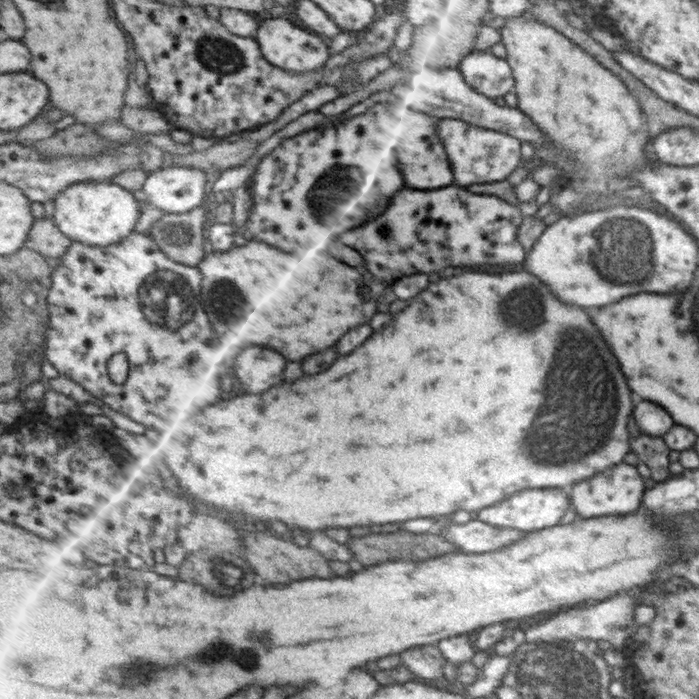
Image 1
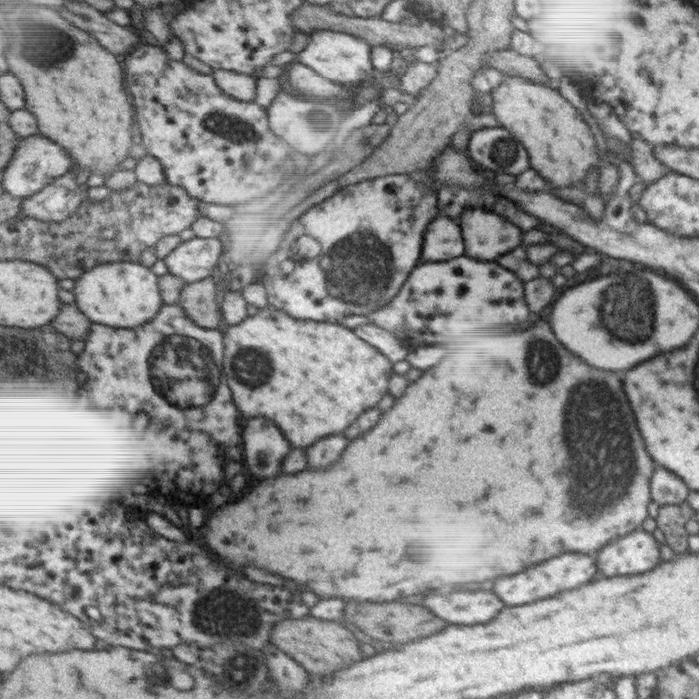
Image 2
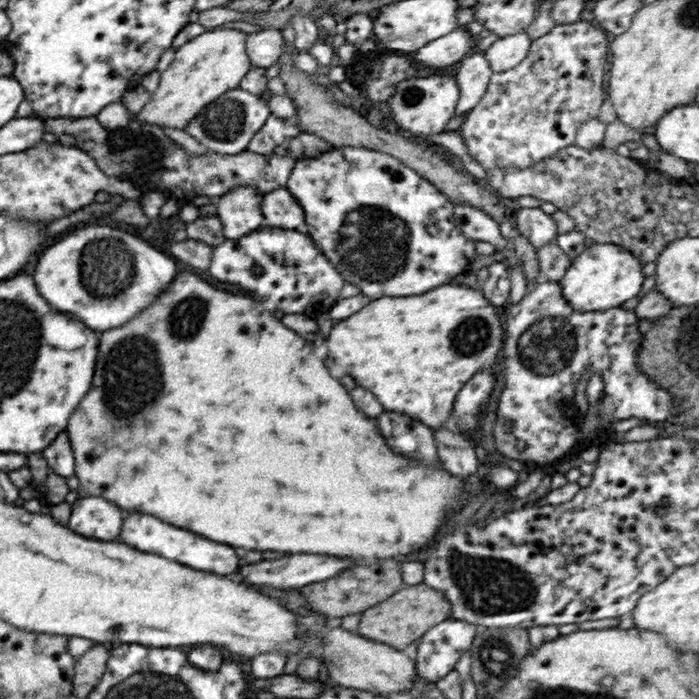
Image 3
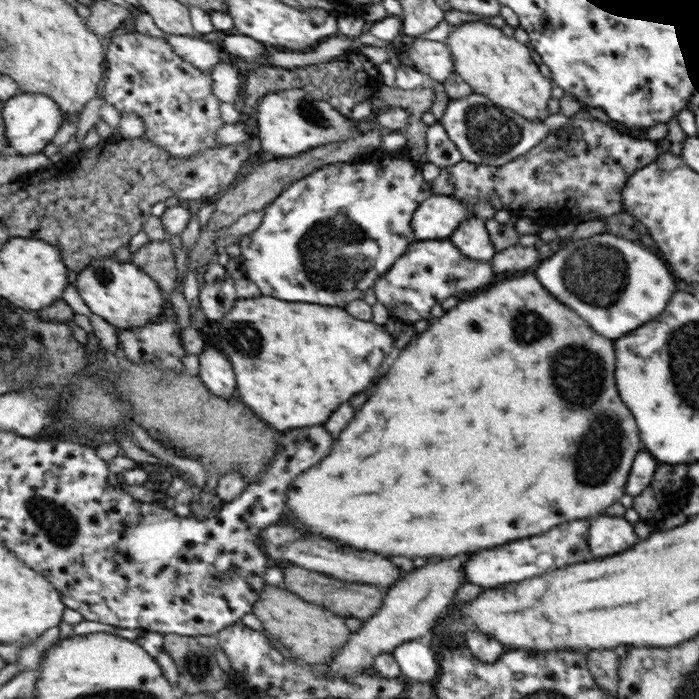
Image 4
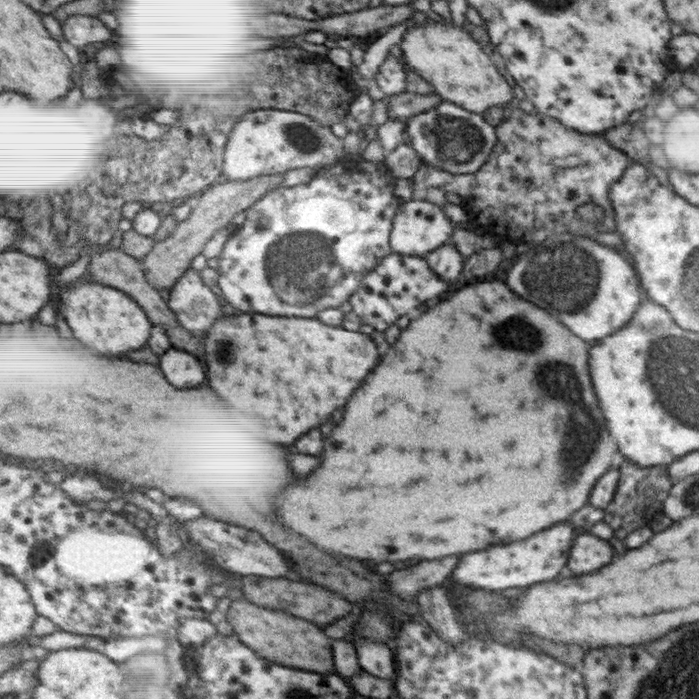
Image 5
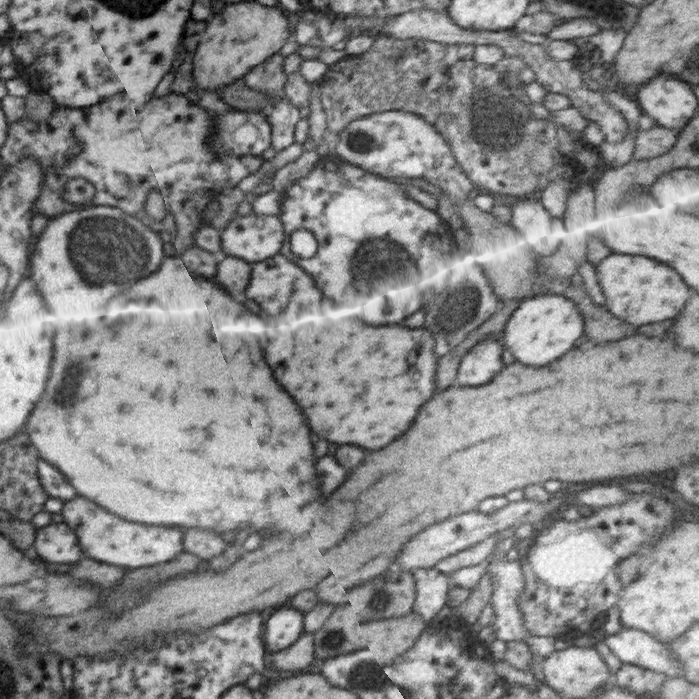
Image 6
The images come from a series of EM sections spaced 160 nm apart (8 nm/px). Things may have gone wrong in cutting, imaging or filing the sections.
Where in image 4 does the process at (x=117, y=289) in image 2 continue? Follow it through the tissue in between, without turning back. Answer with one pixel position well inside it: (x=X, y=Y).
(x=124, y=295)

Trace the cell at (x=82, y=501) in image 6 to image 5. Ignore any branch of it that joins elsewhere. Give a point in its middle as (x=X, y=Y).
(x=534, y=561)

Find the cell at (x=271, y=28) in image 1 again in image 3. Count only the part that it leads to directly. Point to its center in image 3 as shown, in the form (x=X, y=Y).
(x=422, y=106)

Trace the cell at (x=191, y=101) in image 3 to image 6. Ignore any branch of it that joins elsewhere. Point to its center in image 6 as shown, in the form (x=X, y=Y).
(x=245, y=34)

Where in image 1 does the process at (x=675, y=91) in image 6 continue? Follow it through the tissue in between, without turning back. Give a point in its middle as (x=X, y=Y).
(x=7, y=102)

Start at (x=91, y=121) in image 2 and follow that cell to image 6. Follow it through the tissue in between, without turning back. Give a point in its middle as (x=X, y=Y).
(x=687, y=33)

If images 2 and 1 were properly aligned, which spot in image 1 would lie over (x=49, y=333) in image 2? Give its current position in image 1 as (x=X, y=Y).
(x=36, y=258)

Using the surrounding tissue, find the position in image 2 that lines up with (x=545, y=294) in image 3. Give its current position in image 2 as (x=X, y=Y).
(x=188, y=321)

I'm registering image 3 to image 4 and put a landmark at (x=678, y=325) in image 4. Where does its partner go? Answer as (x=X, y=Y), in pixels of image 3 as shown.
(x=26, y=310)

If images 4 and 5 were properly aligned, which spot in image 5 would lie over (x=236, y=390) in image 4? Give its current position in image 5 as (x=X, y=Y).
(x=204, y=401)

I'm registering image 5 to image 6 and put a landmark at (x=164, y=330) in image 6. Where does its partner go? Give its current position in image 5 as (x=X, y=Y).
(x=488, y=349)

